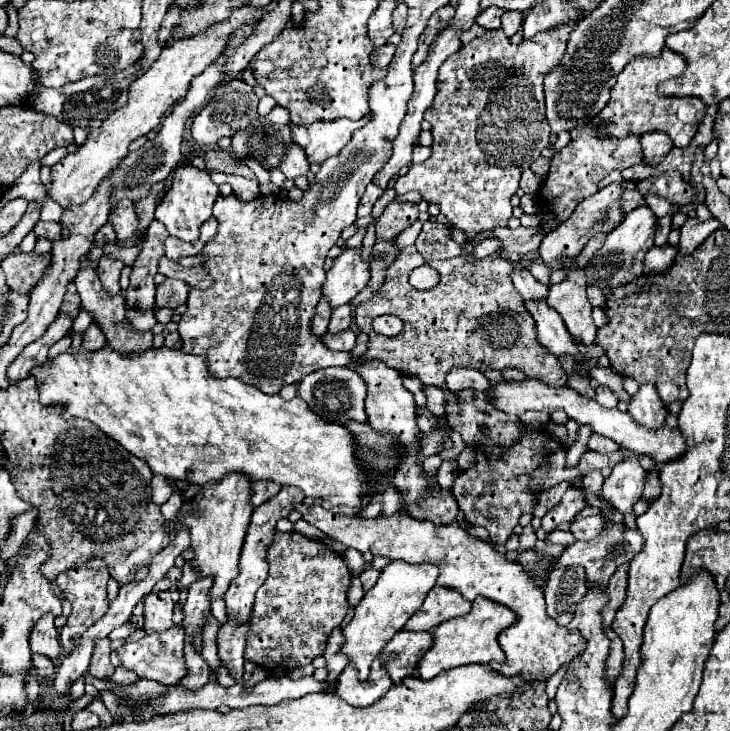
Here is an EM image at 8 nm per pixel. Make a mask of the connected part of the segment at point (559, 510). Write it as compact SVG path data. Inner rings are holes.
M569 487L561 499L559 505L555 505L549 513L545 513L545 517L541 519L541 527L549 533L553 531L557 525L561 523L569 523L573 521L573 517L585 507L585 497L575 489L575 487Z

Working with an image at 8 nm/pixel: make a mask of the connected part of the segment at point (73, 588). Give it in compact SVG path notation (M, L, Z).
M97 557L89 559L85 565L81 565L81 567L77 567L77 569L71 569L71 571L61 573L61 575L55 579L55 583L63 589L65 597L67 597L67 599L71 601L71 605L73 605L73 613L71 613L71 617L67 619L65 627L63 627L61 633L59 633L59 641L61 641L61 647L63 647L65 653L75 651L75 649L77 649L77 643L81 641L81 635L83 635L95 621L99 621L99 619L109 611L111 601L109 601L109 597L107 597L107 581L109 581L107 565L105 565L101 559L97 559Z

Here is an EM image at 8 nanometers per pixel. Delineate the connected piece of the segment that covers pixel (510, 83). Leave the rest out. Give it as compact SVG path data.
M563 27L557 31L545 31L535 35L533 41L521 41L513 45L501 29L493 35L473 39L469 45L463 45L455 55L451 55L441 67L437 77L437 95L425 119L431 123L433 145L431 157L419 165L411 165L405 175L401 175L393 189L397 195L407 191L417 191L427 203L437 203L447 221L461 229L467 241L475 239L481 233L491 233L497 227L507 227L511 219L511 197L519 189L521 167L529 165L541 157L541 151L549 147L549 123L545 119L545 101L543 101L543 77L553 71L563 53L573 27Z

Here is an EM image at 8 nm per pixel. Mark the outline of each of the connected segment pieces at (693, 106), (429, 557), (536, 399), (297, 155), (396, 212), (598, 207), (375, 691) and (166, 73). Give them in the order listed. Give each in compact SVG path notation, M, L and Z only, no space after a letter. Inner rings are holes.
M667 47L659 57L641 57L627 63L627 67L617 75L617 83L611 89L611 99L591 123L599 123L603 139L623 139L627 135L645 135L649 131L663 131L669 135L675 147L687 147L697 133L697 125L705 115L705 105L699 99L677 99L677 105L667 105L667 99L657 95L657 85L677 73L685 71L685 59L681 55L669 51Z
M317 503L297 505L297 509L301 511L305 521L309 521L321 533L347 547L359 549L361 553L371 551L375 557L381 555L417 565L433 563L441 571L437 577L437 585L459 591L467 601L473 601L481 595L511 609L519 619L517 623L499 633L499 645L505 651L507 661L502 664L494 661L489 663L491 669L501 675L511 677L515 673L521 673L531 683L537 679L547 679L561 665L571 663L585 649L585 639L579 631L569 631L547 615L543 589L535 583L535 579L519 563L513 563L505 555L497 553L491 541L483 541L479 537L469 535L459 523L439 527L429 521L417 521L409 515L401 519L401 515L397 513L391 517L361 519L355 515L333 513Z
M525 379L523 383L503 381L499 385L493 385L493 389L487 393L487 397L493 401L493 405L497 409L501 409L501 411L505 411L509 415L521 415L527 409L545 411L545 413L553 413L557 409L563 409L567 413L567 417L575 419L579 425L589 423L595 433L611 437L617 445L627 447L631 451L647 453L657 463L667 463L667 459L677 459L677 455L681 455L681 451L685 451L685 439L681 439L681 431L677 431L677 429L671 431L667 425L663 425L657 431L649 431L649 429L633 423L633 419L629 417L629 413L623 413L619 409L605 409L605 407L601 407L593 399L581 399L581 395L577 395L577 391L567 389L567 387L553 389L549 385L543 385L537 379Z
M297 145L289 147L289 151L287 151L285 159L281 161L281 167L279 167L279 169L281 169L281 171L285 173L285 177L291 179L291 181L295 181L295 179L301 177L301 175L307 175L307 173L309 173L309 163L307 163L305 153L301 151L301 147L297 147Z
M391 201L385 207L383 215L375 221L377 239L383 239L383 241L395 239L403 229L407 229L411 223L415 223L417 217L419 217L417 203L397 203L397 201Z
M611 183L609 187L597 191L595 195L585 197L585 199L577 205L577 209L573 211L573 215L571 215L565 223L561 223L555 231L549 231L549 233L543 237L543 241L541 241L541 245L539 245L541 261L543 261L545 265L549 265L553 271L555 271L555 269L561 269L561 267L563 267L563 259L567 261L567 259L577 257L577 253L581 253L583 245L587 243L589 235L593 235L593 231L605 231L605 233L609 233L611 227L619 225L619 223L623 221L623 215L621 215L621 209L619 209L621 191L623 191L623 189L621 189L617 183Z
M379 659L373 661L371 675L365 683L357 679L357 671L353 671L353 667L349 665L337 679L337 695L353 707L369 707L377 699L381 699L389 689L391 689L391 679Z
M241 7L239 11L233 11L233 15L221 23L213 23L205 35L195 35L193 39L181 39L181 43L173 43L173 47L165 47L161 57L151 65L147 73L137 77L129 85L129 101L115 109L99 129L91 129L87 141L77 149L75 153L69 153L65 159L55 163L51 167L53 187L49 189L49 197L55 199L61 207L67 203L85 203L97 189L97 185L121 163L121 159L129 153L129 145L141 137L147 135L151 129L155 129L161 119L169 113L169 109L185 97L187 87L195 75L199 75L217 55L221 55L221 47L225 47L225 35L237 27L237 23L249 23L249 19L261 19L261 9L249 9Z

